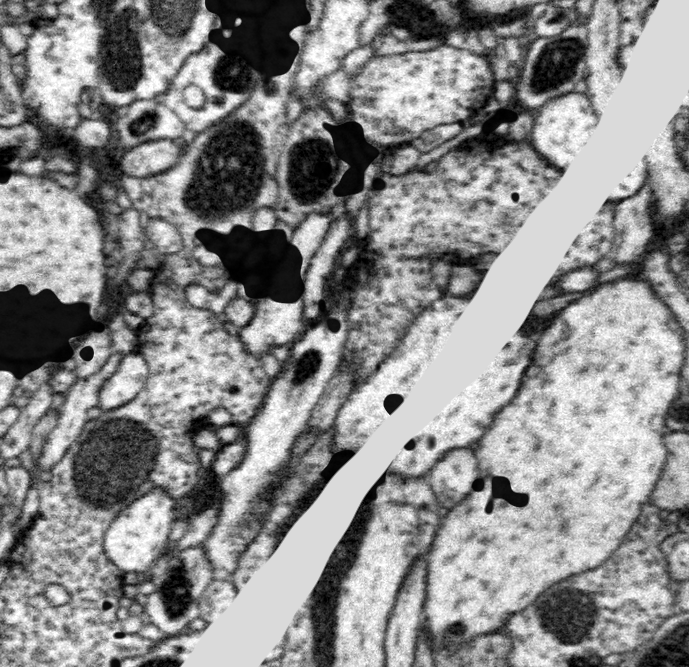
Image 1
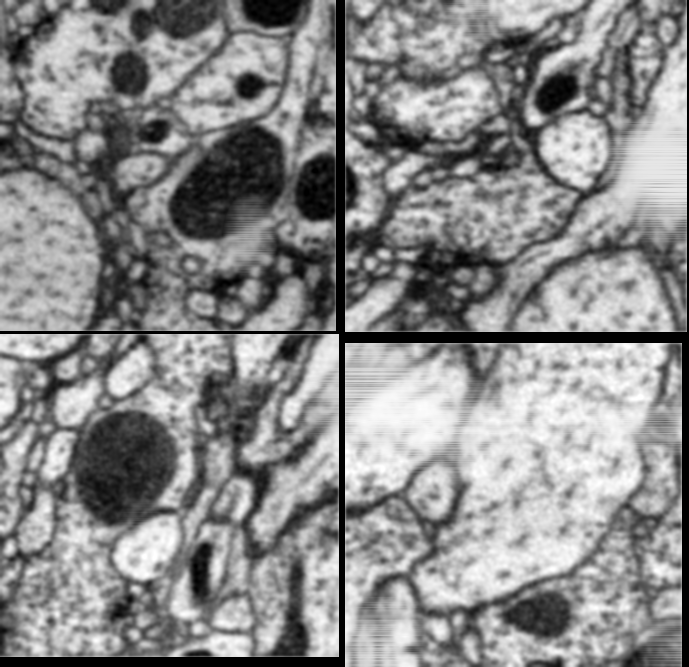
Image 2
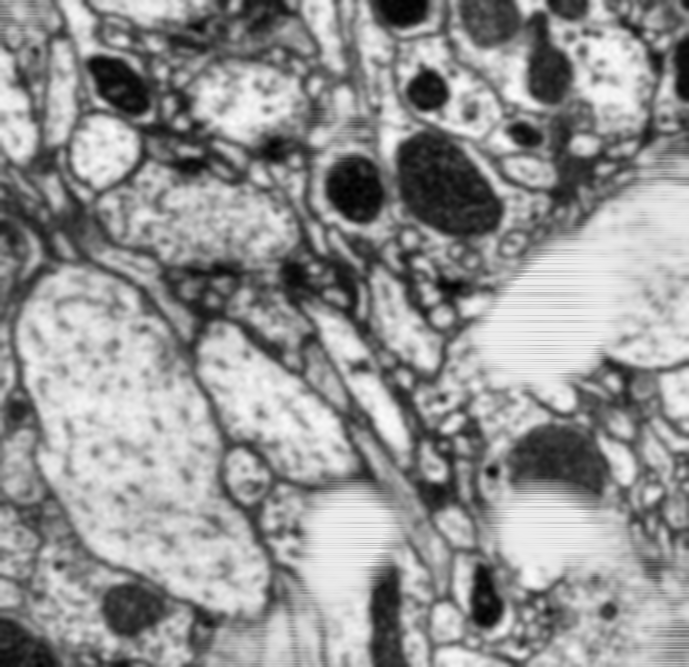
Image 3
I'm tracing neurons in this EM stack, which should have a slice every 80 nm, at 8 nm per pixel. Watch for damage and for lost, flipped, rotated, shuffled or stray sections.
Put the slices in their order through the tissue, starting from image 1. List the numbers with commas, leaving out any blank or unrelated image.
1, 3, 2

